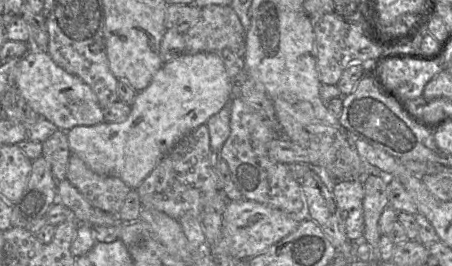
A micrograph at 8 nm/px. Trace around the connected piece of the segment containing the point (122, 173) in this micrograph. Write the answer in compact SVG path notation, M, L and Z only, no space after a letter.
M184 52L162 64L149 85L136 94L125 120L68 130L69 148L95 173L117 177L136 189L182 138L206 124L231 99L230 80L221 58L210 52Z

